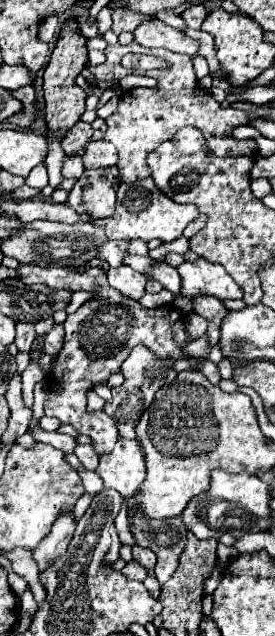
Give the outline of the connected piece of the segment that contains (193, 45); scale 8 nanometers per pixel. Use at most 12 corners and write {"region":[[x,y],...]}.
{"region":[[153,18],[135,30],[135,42],[195,56],[199,42]]}

